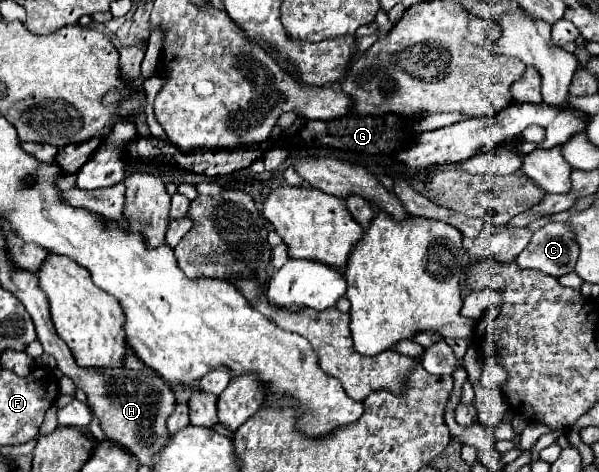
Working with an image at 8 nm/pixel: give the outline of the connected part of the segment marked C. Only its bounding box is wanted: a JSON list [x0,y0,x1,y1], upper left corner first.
[515,222,579,276]

